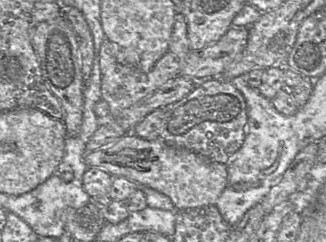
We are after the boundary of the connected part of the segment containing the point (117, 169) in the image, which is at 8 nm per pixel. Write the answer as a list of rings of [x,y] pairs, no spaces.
[[[133,132],[101,149],[86,152],[84,161],[88,167],[101,168],[113,177],[128,178],[168,196],[177,210],[215,205],[228,184],[226,164],[211,161],[185,148],[171,146],[162,139],[148,141],[139,138]]]

